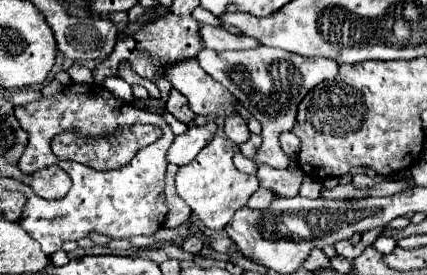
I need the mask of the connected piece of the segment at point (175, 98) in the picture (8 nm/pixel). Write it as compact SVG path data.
M171 90L171 92L169 92L169 100L167 100L165 108L167 108L179 122L183 122L183 124L191 124L193 118L195 118L195 114L189 110L189 104L185 102L185 96L183 96L181 92L177 92L177 90Z

